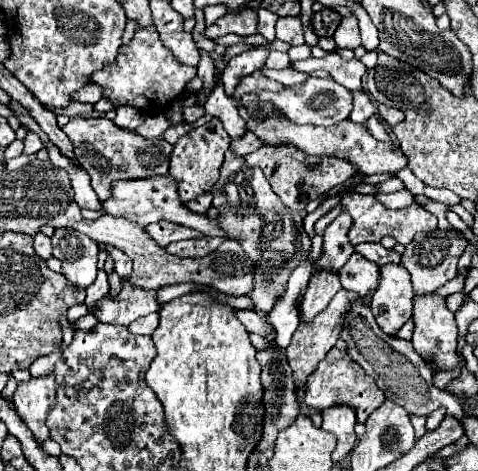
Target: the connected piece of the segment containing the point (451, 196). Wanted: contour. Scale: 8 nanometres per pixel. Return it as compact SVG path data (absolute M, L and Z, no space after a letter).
M426 187L424 189L424 195L434 199L434 201L440 201L440 203L446 203L446 205L452 205L452 203L458 203L460 197L456 193L452 193L450 189L436 189L436 187Z

